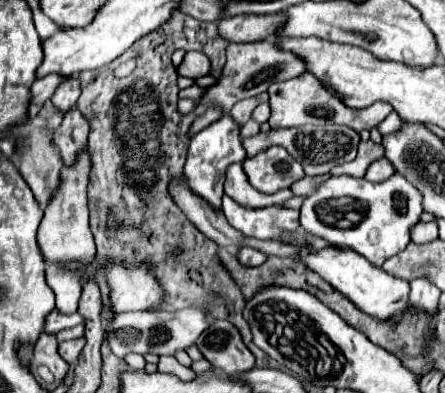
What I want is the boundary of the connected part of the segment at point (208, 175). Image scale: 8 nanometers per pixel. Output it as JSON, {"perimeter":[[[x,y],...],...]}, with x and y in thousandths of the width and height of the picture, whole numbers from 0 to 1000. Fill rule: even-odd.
{"perimeter":[[[503,293],[499,303],[490,303],[485,313],[467,318],[463,328],[454,328],[449,338],[440,338],[431,349],[431,364],[427,364],[427,379],[422,379],[422,405],[418,405],[418,420],[413,420],[413,450],[422,461],[422,476],[445,501],[458,501],[458,511],[476,517],[485,537],[494,537],[499,496],[503,496],[503,435],[521,415],[548,410],[548,399],[553,399],[553,389],[544,379],[539,323],[521,298]]]}

